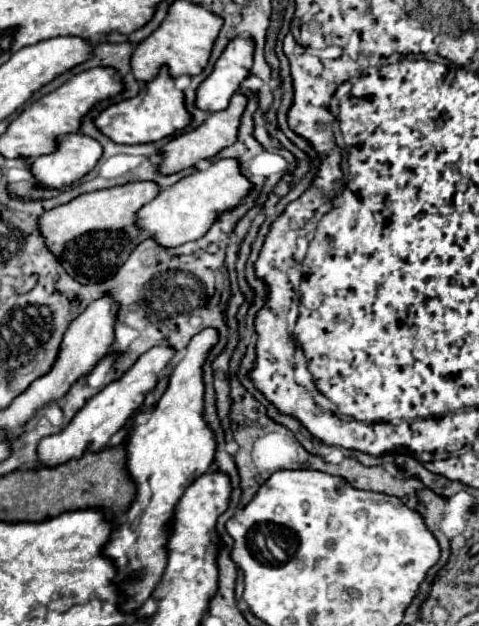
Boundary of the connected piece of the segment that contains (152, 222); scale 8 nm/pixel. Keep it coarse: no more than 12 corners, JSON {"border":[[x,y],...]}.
{"border":[[219,159],[163,189],[135,225],[161,247],[203,237],[253,185]]}

